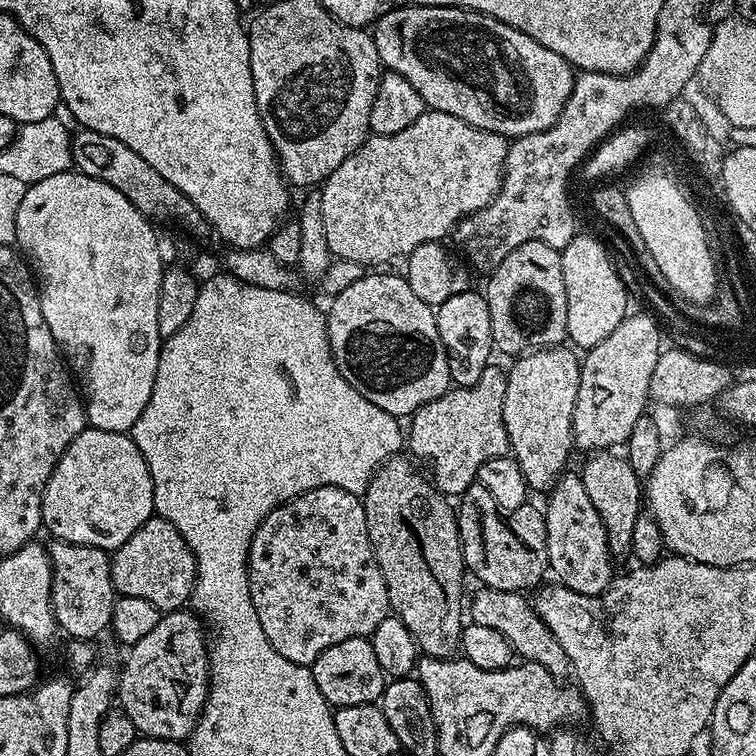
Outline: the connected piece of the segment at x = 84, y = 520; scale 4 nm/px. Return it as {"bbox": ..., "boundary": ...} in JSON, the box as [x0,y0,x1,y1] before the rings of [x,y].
{"bbox":[42,426,156,550],"boundary":[[[86,426],[82,430],[82,434],[78,434],[78,438],[74,438],[74,442],[70,442],[70,446],[66,446],[66,450],[62,454],[62,458],[58,462],[58,466],[52,471],[52,474],[48,481],[46,482],[46,486],[44,487],[44,493],[42,494],[42,528],[46,533],[49,532],[49,537],[52,540],[65,540],[66,542],[70,542],[71,544],[85,544],[86,546],[94,546],[95,548],[102,548],[105,550],[114,550],[118,546],[122,546],[122,542],[126,542],[126,538],[130,538],[130,534],[134,534],[134,530],[138,530],[142,527],[145,522],[150,519],[151,516],[154,515],[156,511],[156,507],[154,506],[154,482],[152,481],[152,475],[150,474],[150,470],[148,469],[148,463],[146,462],[146,458],[142,458],[142,454],[138,450],[138,446],[133,442],[131,435],[127,432],[111,432],[110,430],[98,430],[97,428],[93,428],[91,426]]]}

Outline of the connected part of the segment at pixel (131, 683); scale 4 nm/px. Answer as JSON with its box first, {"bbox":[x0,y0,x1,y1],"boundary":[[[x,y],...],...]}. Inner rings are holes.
{"bbox":[118,610,208,742],"boundary":[[[181,610],[163,613],[158,626],[127,649],[124,668],[122,664],[119,669],[118,708],[130,722],[134,722],[141,737],[184,742],[191,736],[208,697],[208,646],[206,628],[200,617],[191,610]]]}

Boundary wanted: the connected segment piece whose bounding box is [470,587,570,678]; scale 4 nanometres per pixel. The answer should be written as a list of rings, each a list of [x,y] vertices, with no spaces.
[[[481,587],[480,593],[472,600],[471,623],[478,626],[490,626],[490,630],[498,630],[506,642],[510,642],[513,653],[521,661],[537,664],[557,678],[567,677],[570,665],[566,658],[566,650],[558,646],[558,638],[550,634],[550,630],[542,622],[542,618],[536,613],[533,601],[527,600],[524,592],[507,592],[506,590],[494,590]]]

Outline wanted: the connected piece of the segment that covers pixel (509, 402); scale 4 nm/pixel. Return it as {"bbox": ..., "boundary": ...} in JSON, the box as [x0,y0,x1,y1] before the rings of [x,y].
{"bbox":[502,346,581,493],"boundary":[[[568,346],[541,348],[539,352],[513,359],[512,368],[507,369],[506,402],[502,414],[508,447],[533,493],[547,493],[565,475],[567,468],[564,467],[574,453],[572,423],[581,365],[575,354]]]}

